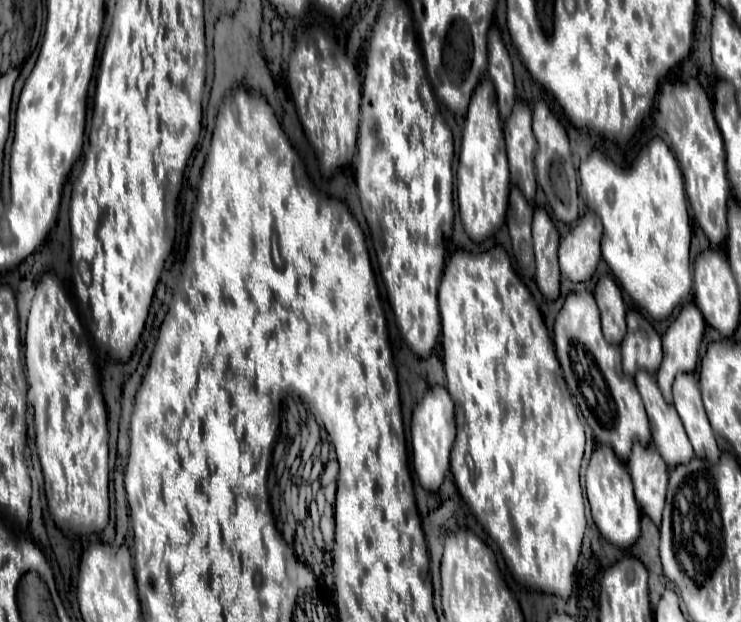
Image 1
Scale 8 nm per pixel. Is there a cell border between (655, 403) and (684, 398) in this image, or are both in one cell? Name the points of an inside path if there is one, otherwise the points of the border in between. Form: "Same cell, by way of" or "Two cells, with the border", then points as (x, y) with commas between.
Two cells, with the border (673, 403), (677, 413), (679, 413), (679, 417), (681, 417), (681, 421), (683, 421), (685, 431), (689, 436), (689, 441), (691, 441), (696, 456)

